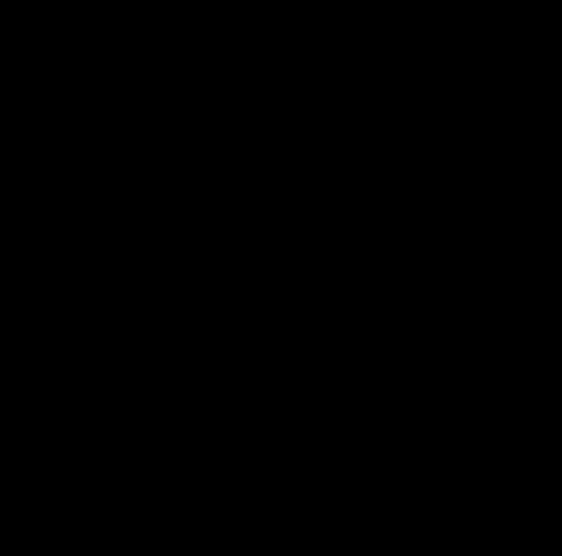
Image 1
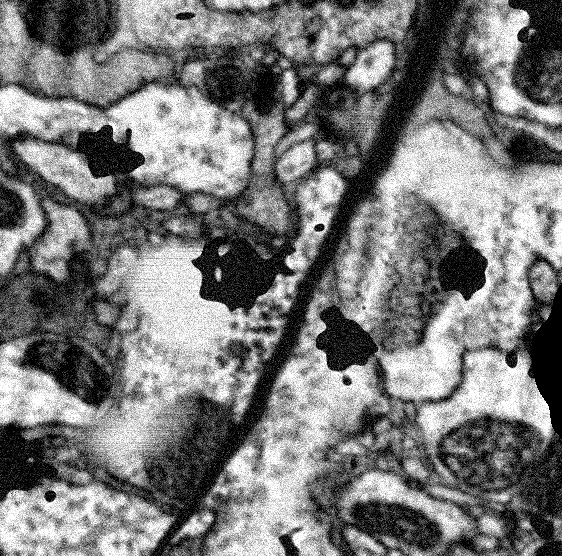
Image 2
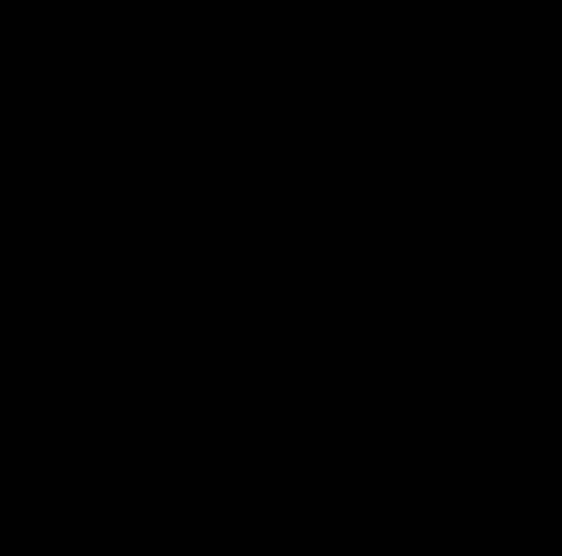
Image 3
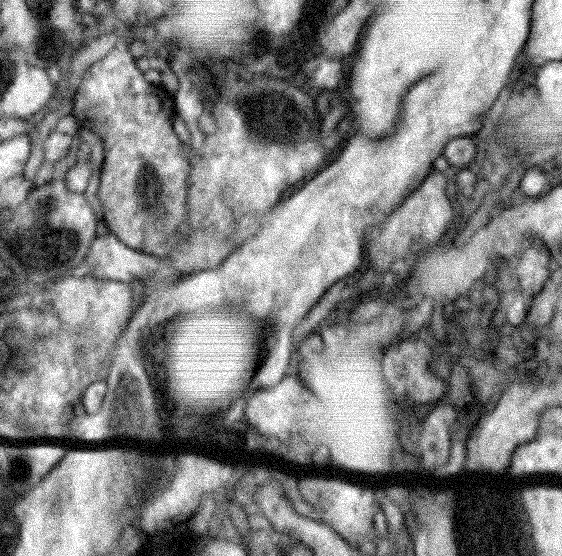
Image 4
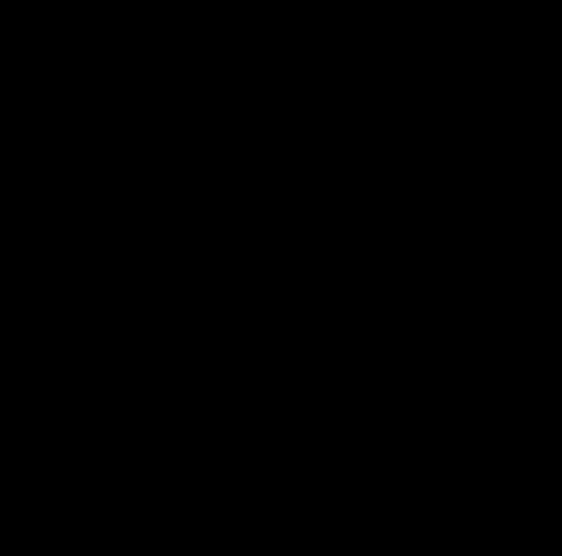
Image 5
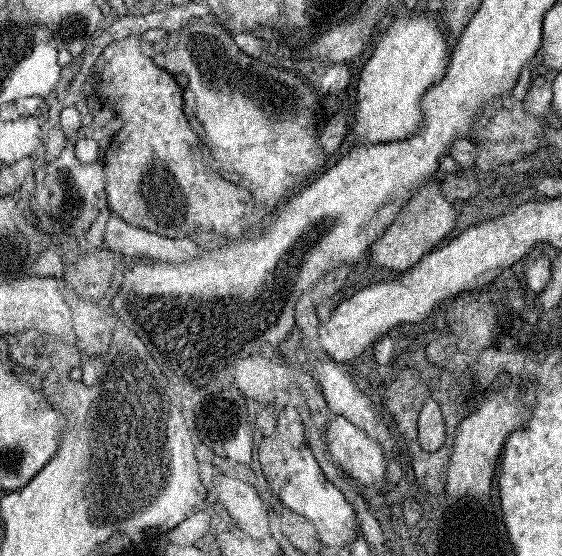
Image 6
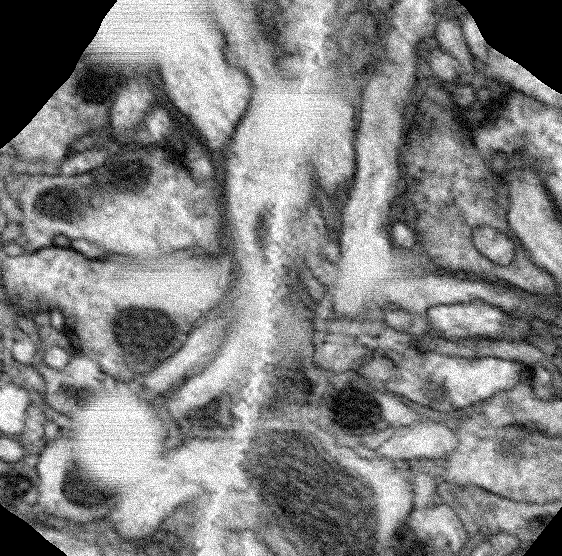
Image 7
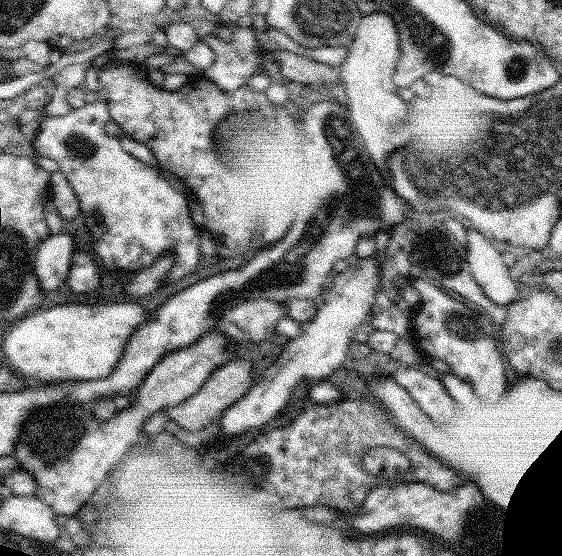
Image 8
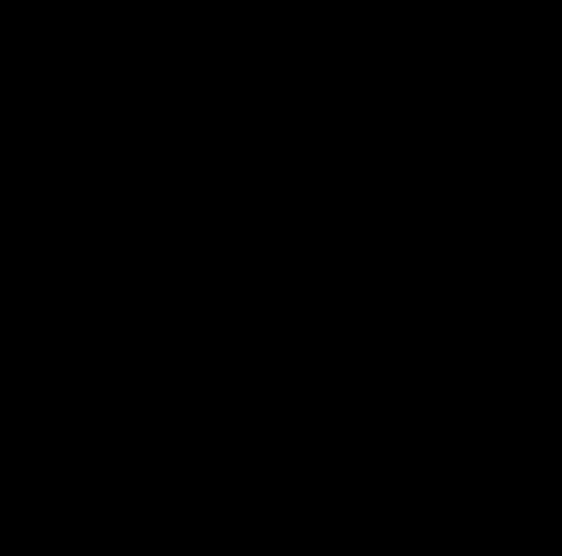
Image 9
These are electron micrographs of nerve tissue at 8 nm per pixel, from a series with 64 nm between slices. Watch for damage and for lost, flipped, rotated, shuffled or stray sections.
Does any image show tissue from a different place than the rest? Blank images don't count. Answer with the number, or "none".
2

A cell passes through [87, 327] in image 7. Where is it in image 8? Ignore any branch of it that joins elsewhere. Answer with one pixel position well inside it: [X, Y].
[221, 144]

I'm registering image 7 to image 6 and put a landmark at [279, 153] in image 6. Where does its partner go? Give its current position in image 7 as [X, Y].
[180, 210]

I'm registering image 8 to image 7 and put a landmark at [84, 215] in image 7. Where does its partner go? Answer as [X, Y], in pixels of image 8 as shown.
[107, 163]

